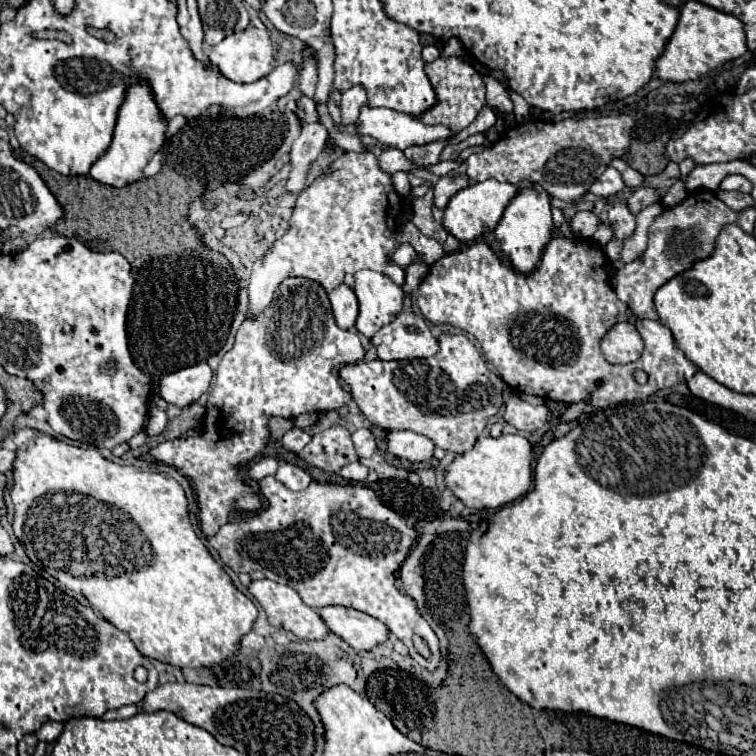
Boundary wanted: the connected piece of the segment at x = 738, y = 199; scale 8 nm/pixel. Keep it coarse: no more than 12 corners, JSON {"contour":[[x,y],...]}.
{"contour":[[716,191],[716,197],[730,209],[752,207],[750,195],[740,191]]}

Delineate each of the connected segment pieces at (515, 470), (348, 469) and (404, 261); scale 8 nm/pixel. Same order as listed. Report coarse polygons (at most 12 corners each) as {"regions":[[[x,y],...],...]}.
{"regions":[[[522,435],[478,437],[444,485],[470,509],[498,509],[532,485]],[[360,463],[342,467],[338,475],[348,481],[364,481],[368,467]],[[408,243],[396,249],[392,261],[402,269],[414,261],[414,247]]]}

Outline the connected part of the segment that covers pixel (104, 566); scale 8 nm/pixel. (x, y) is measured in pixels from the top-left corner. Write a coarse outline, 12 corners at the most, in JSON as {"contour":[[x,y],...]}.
{"contour":[[14,429],[12,529],[150,659],[258,611],[184,489]]}

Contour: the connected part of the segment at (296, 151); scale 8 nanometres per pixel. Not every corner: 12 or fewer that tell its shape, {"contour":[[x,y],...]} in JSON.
{"contour":[[322,121],[306,123],[290,151],[290,193],[304,187],[328,139]]}

